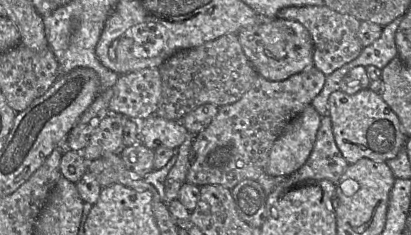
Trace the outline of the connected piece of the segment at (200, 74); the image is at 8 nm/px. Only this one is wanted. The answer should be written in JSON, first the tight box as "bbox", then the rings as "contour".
{"bbox":[156,34,258,121],"contour":[[[226,34],[201,46],[178,51],[167,58],[158,70],[162,88],[156,115],[173,121],[181,121],[186,114],[204,104],[221,107],[237,102],[258,75],[236,34]]]}

